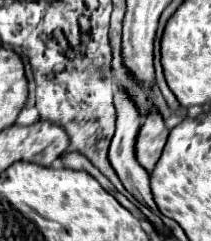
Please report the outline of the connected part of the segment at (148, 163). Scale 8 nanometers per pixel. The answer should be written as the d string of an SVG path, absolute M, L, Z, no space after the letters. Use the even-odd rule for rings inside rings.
M151 107L149 113L143 117L141 129L137 133L137 145L135 145L135 153L137 153L137 161L145 171L151 171L161 155L161 149L167 141L167 127L163 123L163 117L159 113L157 107Z

